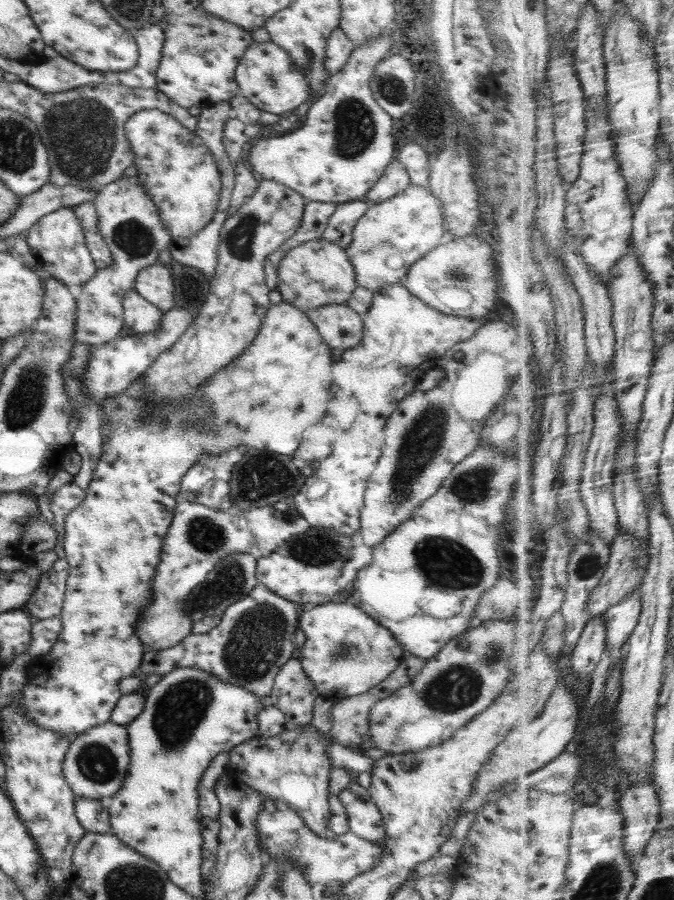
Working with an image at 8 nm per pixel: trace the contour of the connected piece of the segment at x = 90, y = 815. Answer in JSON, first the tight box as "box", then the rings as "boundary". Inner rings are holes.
{"box":[74,796,110,834],"boundary":[[[75,796],[74,810],[76,818],[87,832],[110,834],[109,809],[101,803],[101,799],[83,799]]]}

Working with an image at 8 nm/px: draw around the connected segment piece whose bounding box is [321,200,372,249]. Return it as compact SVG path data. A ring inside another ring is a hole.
M355 200L336 204L335 211L328 219L328 224L321 238L346 249L353 239L353 230L357 220L364 216L371 204L367 200Z

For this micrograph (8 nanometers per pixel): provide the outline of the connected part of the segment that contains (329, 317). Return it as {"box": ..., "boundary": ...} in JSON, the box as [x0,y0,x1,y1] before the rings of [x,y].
{"box":[305,304,363,348],"boundary":[[[327,304],[311,308],[305,313],[330,348],[352,348],[362,338],[363,316],[347,304]]]}

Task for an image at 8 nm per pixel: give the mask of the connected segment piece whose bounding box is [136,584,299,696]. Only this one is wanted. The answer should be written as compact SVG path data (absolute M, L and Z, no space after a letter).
M264 584L256 585L248 596L231 604L222 615L220 622L204 634L190 633L180 644L164 650L146 650L141 659L141 665L137 668L137 676L147 677L150 674L159 674L160 677L172 672L177 666L182 668L199 668L217 676L222 682L247 688L255 692L257 696L269 696L275 676L280 667L286 664L293 650L295 632L299 628L299 616L297 605L276 595L264 587Z

